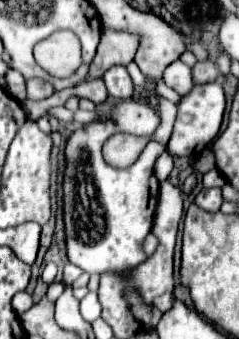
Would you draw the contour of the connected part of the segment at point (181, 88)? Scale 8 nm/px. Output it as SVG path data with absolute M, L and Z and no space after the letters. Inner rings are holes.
M180 59L174 61L174 63L170 63L170 65L166 67L166 71L164 71L164 81L166 81L168 87L172 87L172 89L174 89L176 93L180 93L180 95L190 93L192 87L194 87L192 69L190 69L186 63L182 63Z

